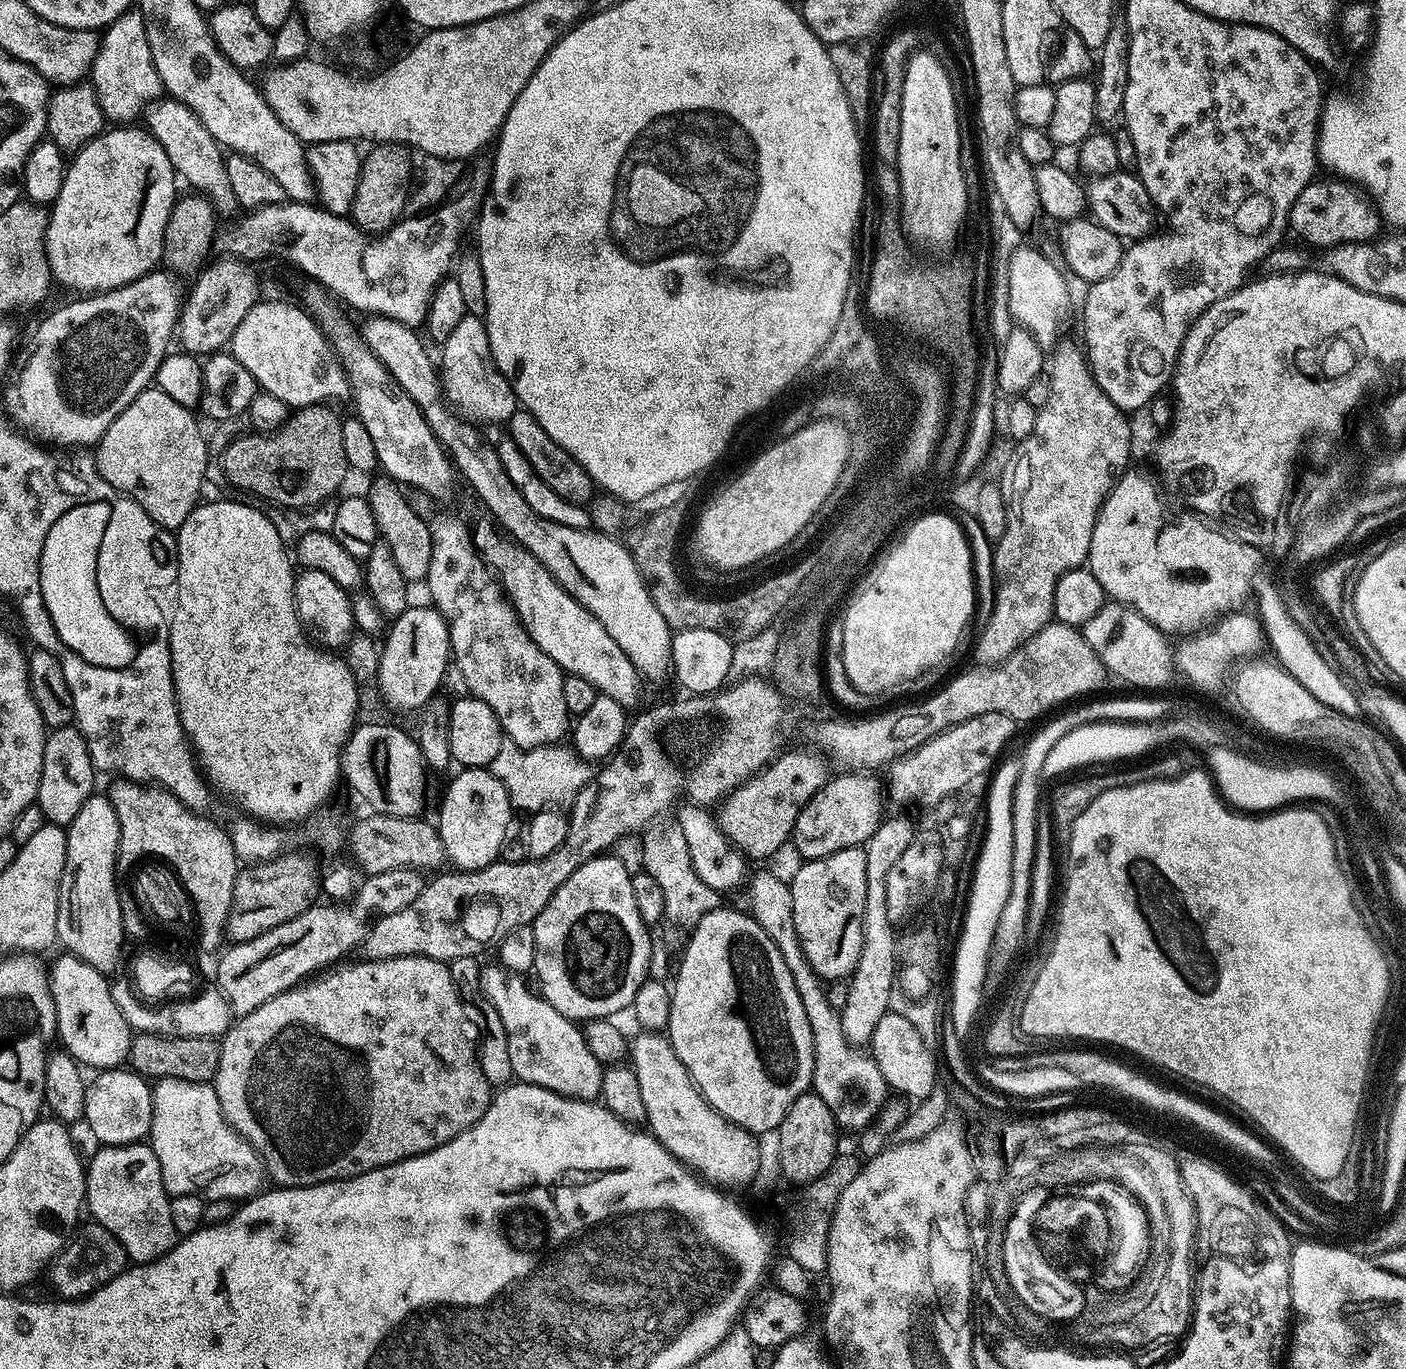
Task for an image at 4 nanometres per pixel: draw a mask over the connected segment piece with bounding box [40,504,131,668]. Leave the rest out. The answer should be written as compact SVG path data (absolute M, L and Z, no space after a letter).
M88 504L88 508L74 506L60 524L50 528L40 555L40 585L60 640L91 665L107 668L128 660L131 645L128 636L108 620L108 612L100 608L96 584L92 584L92 560L96 560L96 544L100 544L104 520L108 520L108 508L104 504Z

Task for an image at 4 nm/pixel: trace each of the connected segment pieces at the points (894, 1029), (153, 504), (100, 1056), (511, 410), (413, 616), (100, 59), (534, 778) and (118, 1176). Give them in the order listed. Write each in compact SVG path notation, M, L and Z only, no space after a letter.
M889 1010L878 1021L878 1026L874 1026L874 1034L870 1041L871 1058L889 1089L909 1101L921 1102L930 1093L937 1091L936 1060L932 1057L931 1050L930 1044L924 1040L922 1034L898 1012Z
M149 386L140 392L114 422L102 434L99 444L94 448L96 469L114 486L117 493L138 502L142 510L161 528L178 530L182 522L194 511L201 499L200 487L204 484L204 475L208 472L208 444L196 425L193 413L184 408L170 394L162 389Z
M71 954L50 964L52 997L56 1003L56 1029L63 1051L69 1052L85 1069L119 1068L129 1059L134 1029L122 1018L112 997L112 984L105 973L94 970Z
M474 312L465 313L461 322L454 326L453 333L441 345L442 360L438 362L441 375L441 388L445 399L458 409L469 423L486 424L507 423L518 410L516 395L509 380L498 371L489 350L489 335L483 317Z
M409 607L404 613L391 621L383 640L382 647L379 649L380 661L378 662L374 684L380 687L380 692L384 695L384 700L390 707L397 708L400 712L413 711L412 713L415 713L417 710L423 708L424 703L431 700L441 689L439 686L444 678L444 671L450 668L448 623L444 621L444 615L436 611L435 607Z
M138 10L123 12L113 24L102 32L102 43L96 51L90 73L92 89L100 103L105 117L112 122L132 122L136 115L143 113L153 102L161 99L164 83L154 70L154 58L146 38L144 15Z
M505 742L498 754L493 758L490 770L495 774L502 786L506 786L506 794L510 798L513 809L525 808L528 814L541 812L544 808L571 809L572 804L578 798L578 794L592 781L594 768L571 747L564 748L560 744L546 744L542 748L519 748L517 744Z
M151 1143L109 1144L97 1149L92 1161L89 1159L86 1164L86 1208L92 1211L91 1219L118 1238L132 1264L149 1264L162 1258L175 1246L178 1233L170 1218L172 1201L162 1182L162 1170Z

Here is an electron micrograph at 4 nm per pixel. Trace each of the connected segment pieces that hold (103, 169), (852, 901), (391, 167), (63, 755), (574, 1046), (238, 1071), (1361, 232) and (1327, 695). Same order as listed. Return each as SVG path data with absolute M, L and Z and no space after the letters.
M112 126L100 133L81 148L79 152L71 157L70 163L67 165L64 173L64 181L62 182L62 190L58 194L58 198L53 200L50 205L50 215L48 218L48 229L46 230L46 238L44 239L44 249L48 255L48 269L52 271L52 279L68 287L73 288L76 294L95 294L97 292L108 292L111 288L121 288L130 282L134 282L138 278L148 275L153 271L164 259L164 231L166 230L166 222L172 213L172 206L178 199L178 191L176 192L176 184L178 185L178 177L176 171L172 169L170 158L166 158L166 150L162 150L162 146L152 137L151 132L143 127L132 128L136 126Z
M863 847L843 848L829 856L801 863L801 868L790 876L794 902L794 926L810 966L817 976L828 982L840 982L851 977L858 954L862 954L862 922L866 910L866 854Z
M376 144L363 157L360 166L360 181L354 198L354 206L350 213L353 224L364 232L379 234L387 232L405 215L410 194L403 190L404 180L413 182L414 178L408 171L408 159L411 151L405 145Z
M75 726L53 728L44 738L44 757L42 758L42 778L38 786L36 803L39 804L45 821L49 824L67 826L82 810L82 806L94 794L98 769L90 758L90 750L84 735Z
M485 963L480 977L484 993L494 1002L498 1018L506 1030L510 1066L517 1081L533 1088L545 1088L572 1100L595 1101L602 1090L604 1068L600 1060L590 1054L590 1046L584 1041L583 1031L573 1021L567 1020L543 996L528 989L523 975L509 972L499 963Z
M399 956L389 960L361 959L359 963L348 964L321 980L309 979L270 998L270 1002L258 1006L258 1010L239 1017L219 1041L220 1065L216 1071L214 1087L222 1106L222 1115L260 1157L267 1179L272 1179L271 1183L281 1188L309 1188L331 1180L349 1180L375 1168L397 1164L409 1160L411 1156L421 1156L458 1138L458 1134L478 1123L492 1105L494 1089L486 1082L486 1074L482 1074L480 1065L480 1028L474 1026L464 999L456 989L448 964L425 956Z
M1339 178L1320 179L1313 179L1298 194L1288 215L1291 231L1296 231L1308 243L1317 244L1320 250L1354 240L1368 240L1381 231L1382 220L1375 207L1351 183Z
M1257 579L1254 584L1254 600L1260 603L1258 615L1261 624L1264 625L1267 647L1270 652L1272 648L1273 654L1277 656L1273 657L1280 667L1289 672L1298 682L1302 682L1302 686L1306 686L1306 690L1314 694L1314 698L1318 698L1318 702L1324 703L1326 707L1345 714L1359 713L1360 703L1355 700L1354 695L1350 694L1346 683L1342 682L1339 673L1332 667L1331 659L1315 649L1315 639L1307 631L1298 632L1296 627L1293 627L1284 613L1284 607L1281 607L1280 600L1276 597L1276 592L1270 587L1268 579L1260 579Z

